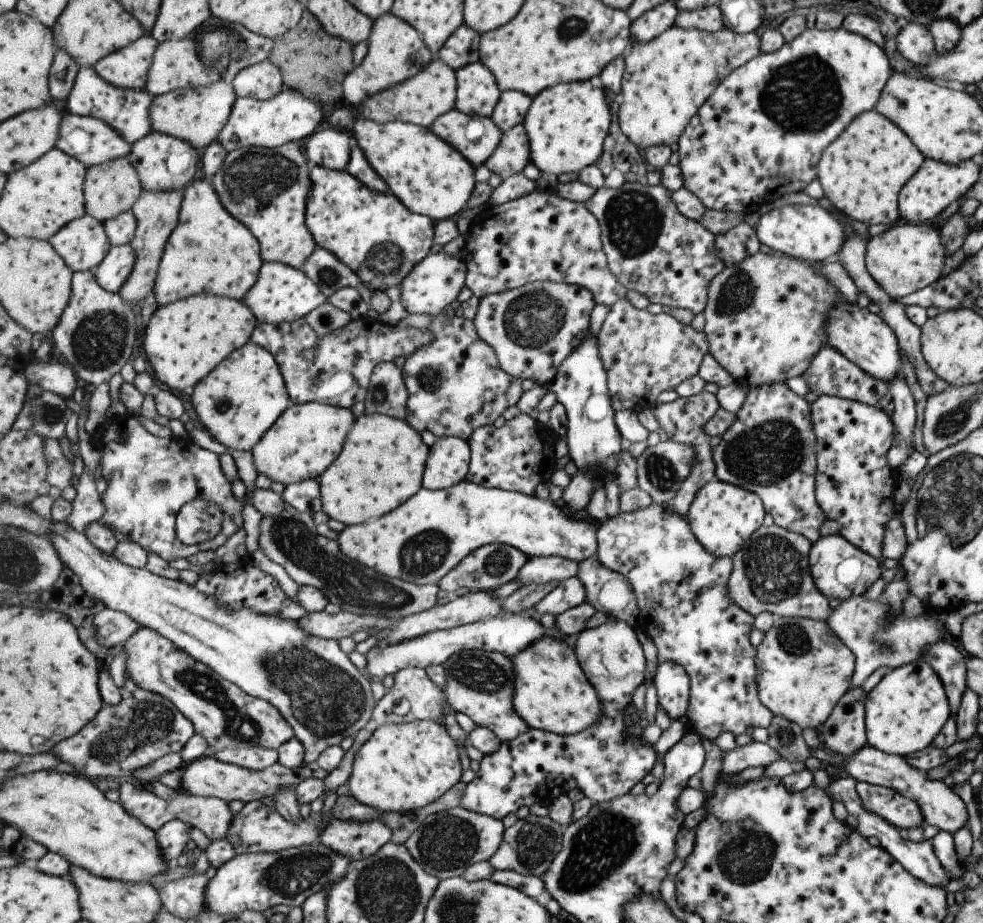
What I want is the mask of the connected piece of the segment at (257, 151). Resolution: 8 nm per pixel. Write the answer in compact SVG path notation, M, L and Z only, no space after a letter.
M296 141L277 148L241 147L231 151L212 185L231 214L237 214L260 239L264 262L282 262L301 269L318 247L309 230L307 208L312 192L311 162Z

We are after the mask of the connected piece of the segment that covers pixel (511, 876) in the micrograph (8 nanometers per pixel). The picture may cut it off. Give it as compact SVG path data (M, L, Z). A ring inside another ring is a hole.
M495 869L489 879L493 882L522 890L531 898L537 899L537 902L540 902L543 906L547 906L547 902L552 898L552 894L547 890L544 880L540 876L524 875L517 871Z

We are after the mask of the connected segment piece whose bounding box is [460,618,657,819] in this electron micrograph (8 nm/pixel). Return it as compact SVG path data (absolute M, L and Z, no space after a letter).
M611 618L598 627L585 629L573 646L584 673L592 685L599 691L603 700L604 716L595 725L572 735L560 735L545 729L530 727L527 733L520 734L512 741L502 741L497 752L484 755L475 780L467 785L460 806L467 810L494 816L502 819L509 814L515 814L519 808L527 806L545 806L551 808L560 796L569 794L578 788L594 803L612 801L626 795L637 786L647 774L653 772L657 764L657 753L652 745L641 741L628 739L625 728L625 708L633 702L634 694L641 690L647 682L648 662L644 646L638 637L638 628L632 627L628 622Z

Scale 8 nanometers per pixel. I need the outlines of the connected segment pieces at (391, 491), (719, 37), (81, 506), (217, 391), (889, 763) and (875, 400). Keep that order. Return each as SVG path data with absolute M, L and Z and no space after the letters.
M374 412L372 415L362 414L357 418L356 424L340 456L319 478L323 511L329 518L340 521L345 526L360 525L384 517L409 498L413 498L424 486L428 456L432 452L431 447L423 442L421 432L415 430L406 420Z
M673 27L651 42L637 43L625 54L626 71L622 80L623 102L620 125L627 138L642 150L657 145L673 146L683 136L697 109L709 98L719 82L760 53L760 40L753 33L737 33L727 28L715 32Z
M80 472L75 489L74 509L67 521L75 530L83 533L92 522L100 521L106 515L106 506L97 492L97 480L93 474Z
M252 340L244 347L233 352L216 369L213 369L213 372L209 373L196 386L193 394L191 394L191 401L205 430L209 432L212 438L231 451L252 451L268 433L268 430L276 424L277 419L294 404L288 393L288 386L276 355Z
M866 744L861 750L844 759L845 772L857 782L885 787L914 800L924 818L923 824L936 826L940 831L947 831L950 835L966 824L967 813L961 798L955 795L955 792L952 792L941 779L929 779L925 771L913 768L904 757L881 752Z
M827 344L820 346L816 355L809 361L808 367L800 374L808 390L815 396L829 395L848 401L857 401L879 408L879 398L885 396L888 384L863 372L856 364L849 362L837 349Z

